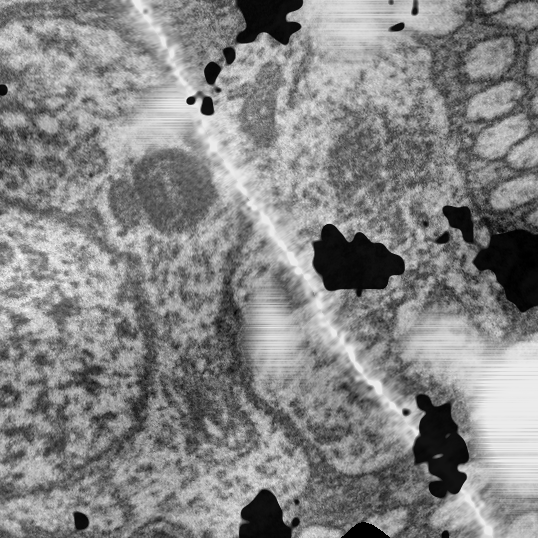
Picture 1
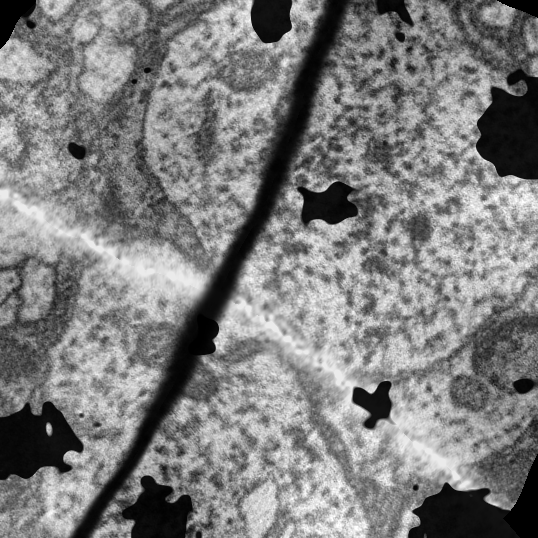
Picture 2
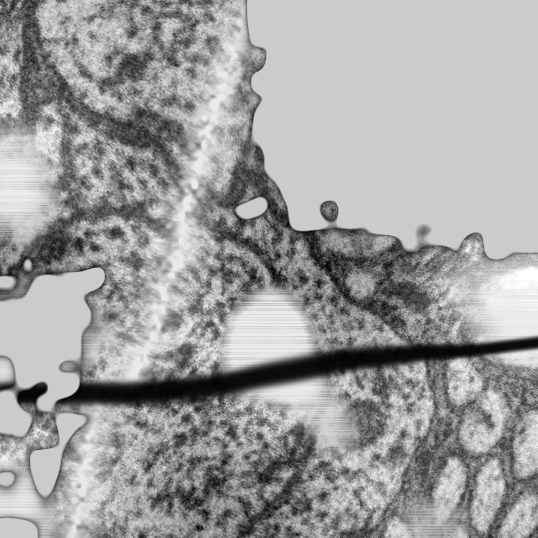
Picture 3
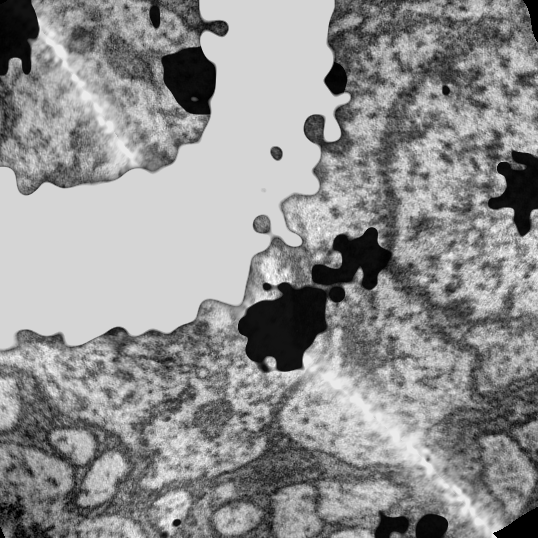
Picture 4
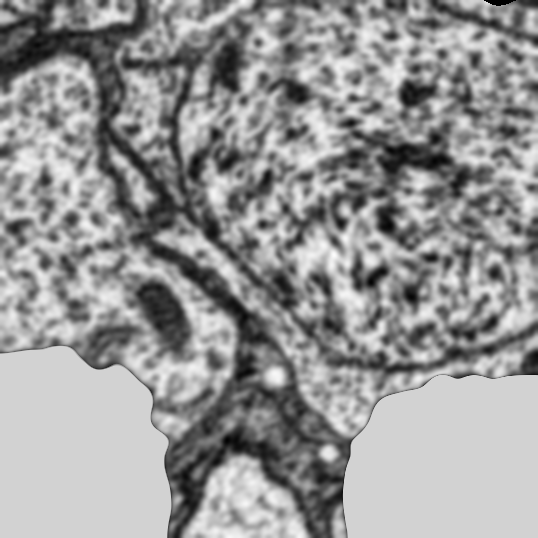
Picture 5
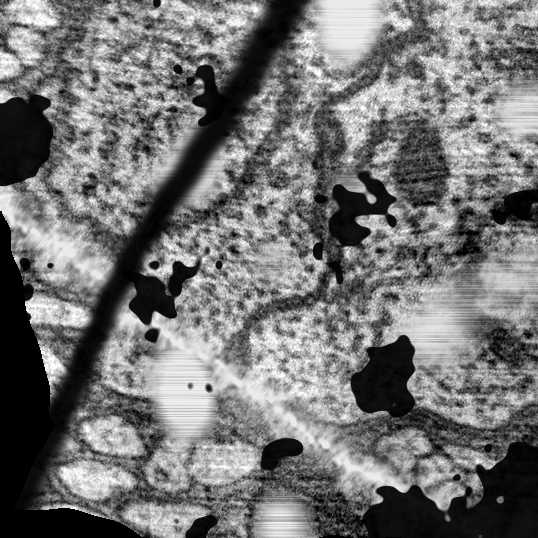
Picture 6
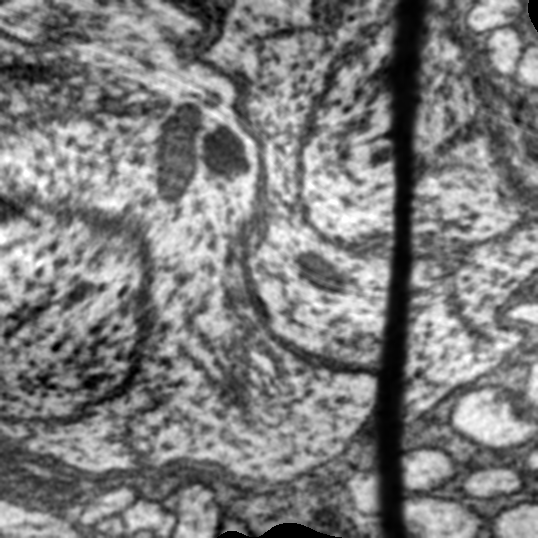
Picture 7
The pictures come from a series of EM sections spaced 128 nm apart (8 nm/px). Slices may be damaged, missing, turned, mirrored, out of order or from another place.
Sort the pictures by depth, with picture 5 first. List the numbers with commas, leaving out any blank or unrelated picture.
5, 3, 2, 6, 7, 4, 1

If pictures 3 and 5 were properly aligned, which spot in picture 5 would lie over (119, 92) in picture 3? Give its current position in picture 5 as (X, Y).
(99, 119)

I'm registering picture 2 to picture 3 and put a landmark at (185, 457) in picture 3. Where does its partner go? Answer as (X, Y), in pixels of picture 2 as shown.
(370, 56)

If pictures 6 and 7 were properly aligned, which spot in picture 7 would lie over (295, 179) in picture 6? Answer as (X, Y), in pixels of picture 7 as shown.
(261, 209)

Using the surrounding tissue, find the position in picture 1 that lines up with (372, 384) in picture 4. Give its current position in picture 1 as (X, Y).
(195, 454)

